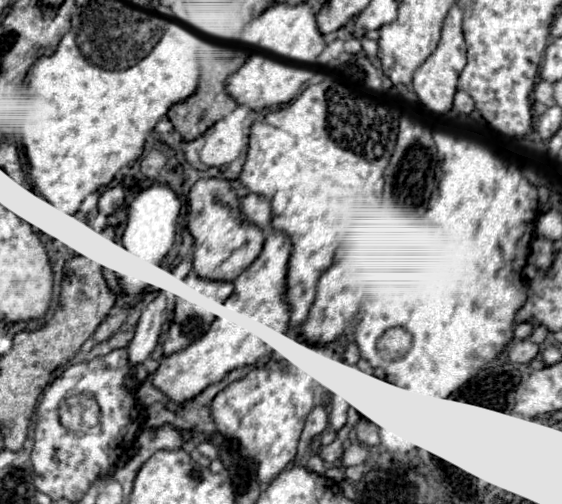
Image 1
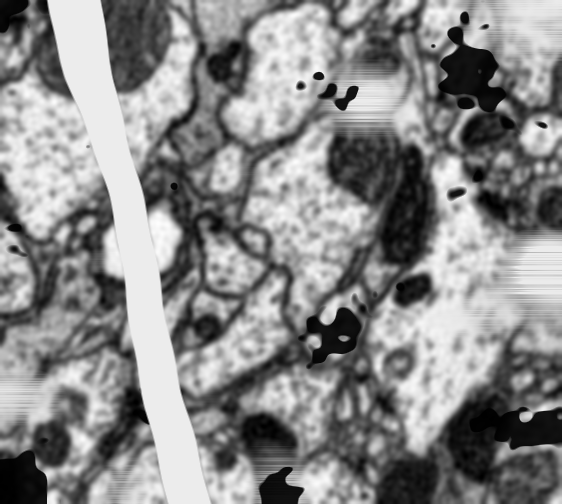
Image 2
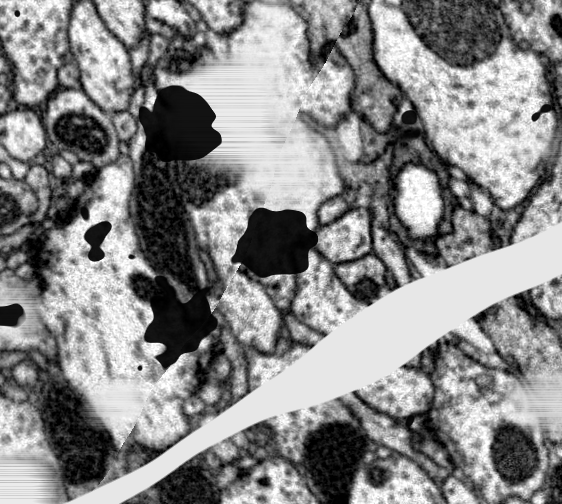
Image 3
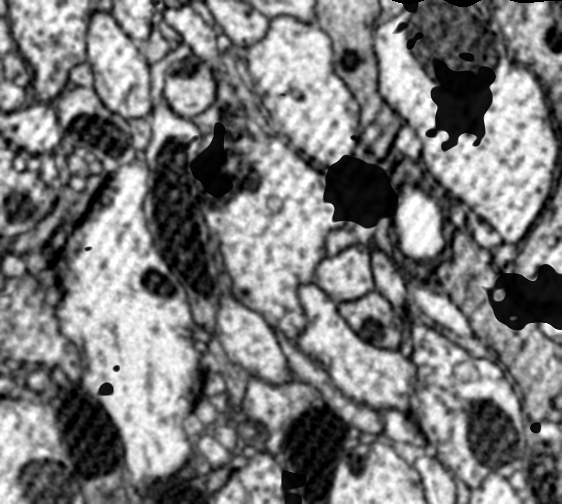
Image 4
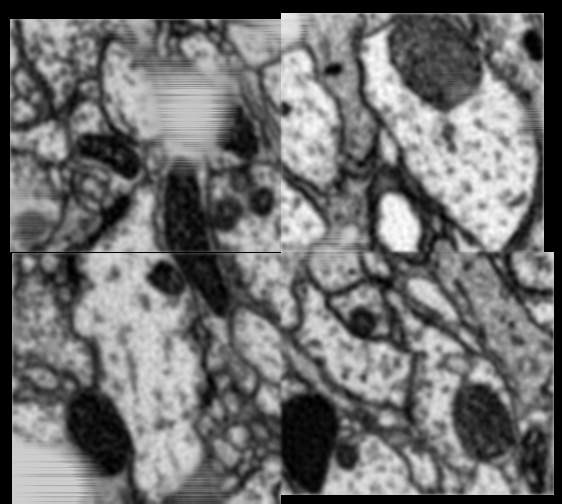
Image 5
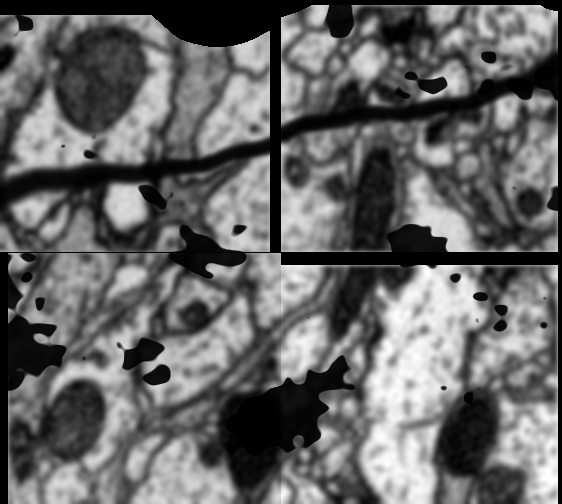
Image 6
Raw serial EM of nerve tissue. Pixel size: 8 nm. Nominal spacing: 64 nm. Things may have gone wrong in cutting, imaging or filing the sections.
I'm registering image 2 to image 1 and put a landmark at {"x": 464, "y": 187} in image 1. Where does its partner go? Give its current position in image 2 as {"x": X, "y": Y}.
{"x": 455, "y": 233}

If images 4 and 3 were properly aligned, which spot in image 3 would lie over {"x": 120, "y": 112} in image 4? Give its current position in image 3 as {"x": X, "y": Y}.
{"x": 105, "y": 110}

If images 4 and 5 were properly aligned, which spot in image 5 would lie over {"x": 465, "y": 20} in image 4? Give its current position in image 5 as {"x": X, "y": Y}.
{"x": 447, "y": 32}

